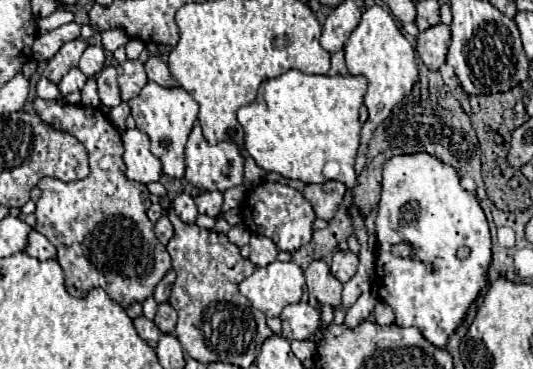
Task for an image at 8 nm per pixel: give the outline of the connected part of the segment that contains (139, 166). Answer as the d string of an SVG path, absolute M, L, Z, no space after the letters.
M127 130L123 134L123 162L127 166L125 174L135 182L157 182L161 178L161 162L149 152L149 138L141 130Z

